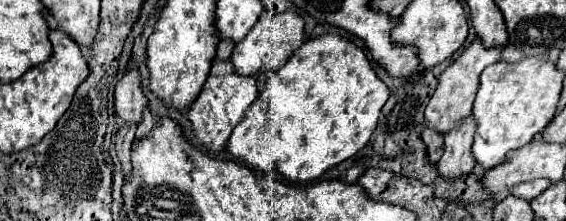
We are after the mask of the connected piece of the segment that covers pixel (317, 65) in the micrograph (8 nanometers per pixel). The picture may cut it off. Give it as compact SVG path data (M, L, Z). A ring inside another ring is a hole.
M333 33L313 37L307 39L285 65L267 77L265 89L247 109L243 121L233 129L227 149L233 157L243 159L258 171L269 173L274 168L291 181L305 183L353 157L369 143L387 99L387 85L379 81L367 55L355 43Z

